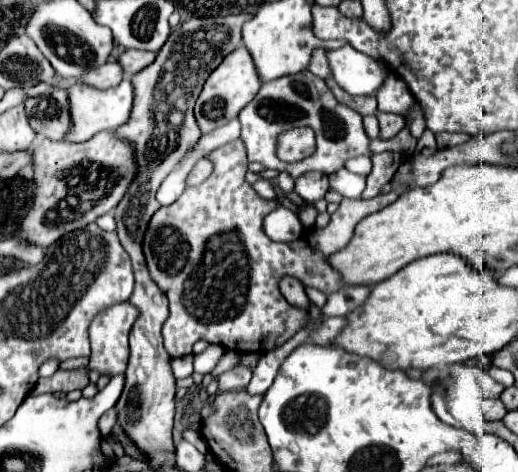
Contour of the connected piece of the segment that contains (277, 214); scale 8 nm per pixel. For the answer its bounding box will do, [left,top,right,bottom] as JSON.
[264,206,303,242]

